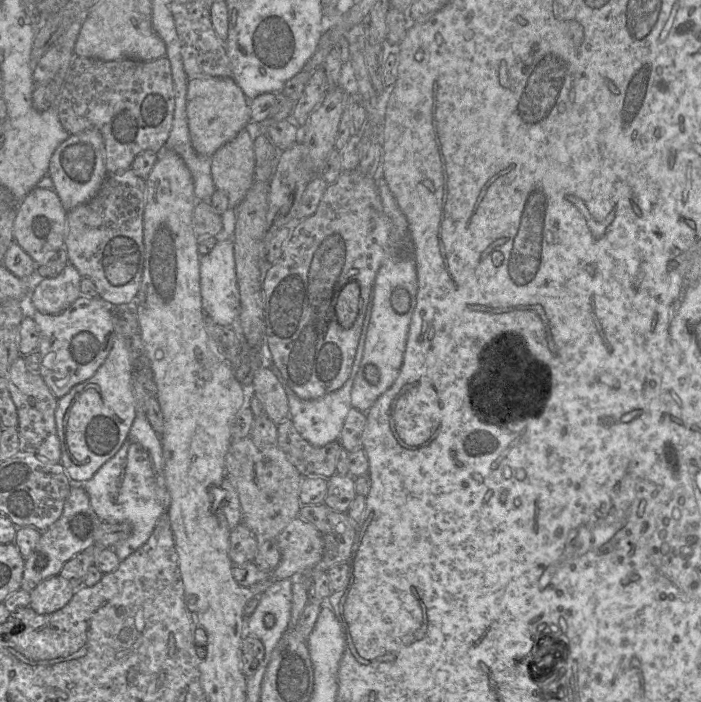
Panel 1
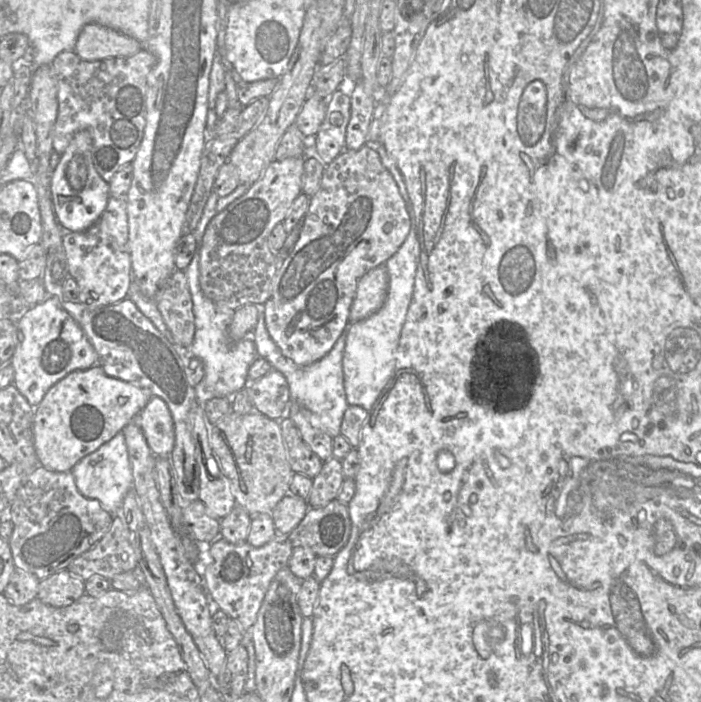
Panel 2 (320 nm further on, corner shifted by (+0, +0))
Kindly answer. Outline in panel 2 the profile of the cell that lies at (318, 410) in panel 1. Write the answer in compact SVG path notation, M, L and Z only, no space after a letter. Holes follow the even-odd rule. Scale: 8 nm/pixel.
M256 305L259 316L258 322L253 330L253 339L257 355L267 360L273 370L281 372L286 378L290 390L290 402L299 403L310 414L310 422L330 437L341 435L341 423L344 413L348 407L343 372L343 355L346 345L349 325L341 334L334 347L320 360L307 365L299 366L287 358L270 337L265 323L264 305Z

